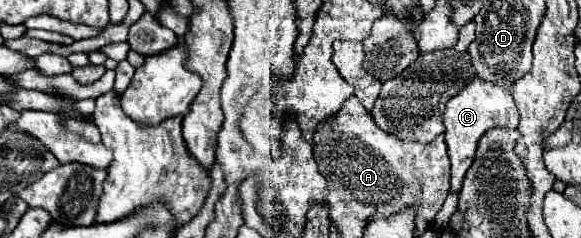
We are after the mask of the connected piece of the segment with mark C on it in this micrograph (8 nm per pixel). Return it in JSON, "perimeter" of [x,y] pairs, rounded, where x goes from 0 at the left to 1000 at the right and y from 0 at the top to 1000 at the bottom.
{"perimeter":[[[811,324],[811,340],[804,340],[804,357],[769,433],[769,458],[762,475],[762,517],[766,517],[766,601],[769,601],[769,634],[776,668],[776,794],[773,803],[787,811],[797,777],[797,744],[804,710],[814,685],[824,576],[831,576],[831,559],[838,559],[842,542],[852,542],[855,525],[886,542],[893,517],[893,466],[876,382],[849,349],[835,349],[824,324]]]}

